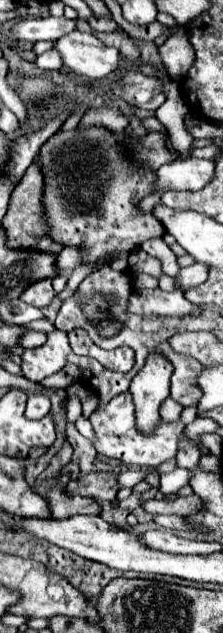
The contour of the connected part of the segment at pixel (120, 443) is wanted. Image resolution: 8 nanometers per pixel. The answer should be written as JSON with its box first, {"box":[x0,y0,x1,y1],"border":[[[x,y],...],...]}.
{"box":[90,392,182,466],"border":[[[130,392],[114,396],[102,410],[92,412],[90,422],[94,426],[94,432],[98,436],[96,440],[96,450],[102,456],[110,456],[110,458],[118,458],[124,464],[138,464],[138,466],[160,466],[162,462],[168,462],[176,456],[176,448],[178,448],[178,438],[182,436],[182,422],[174,422],[174,424],[166,424],[162,422],[156,430],[154,436],[142,436],[140,432],[136,432],[136,424],[134,424],[134,404],[132,404],[132,396]]]}

